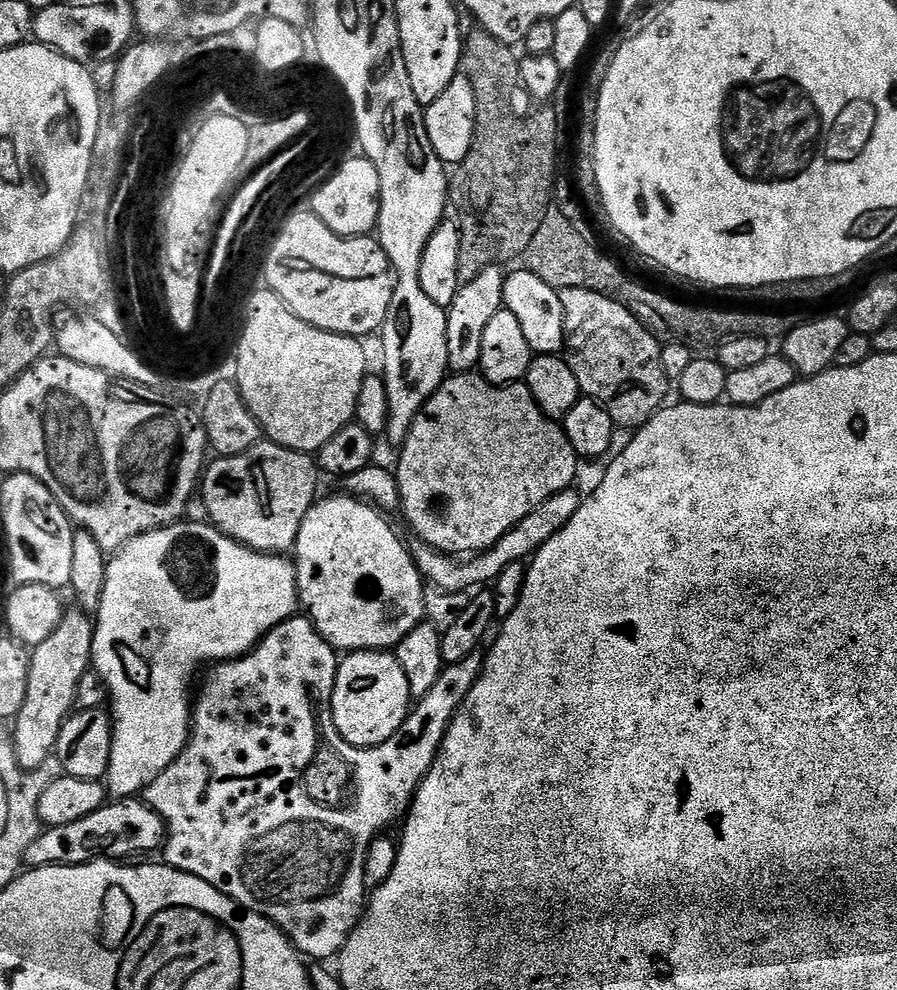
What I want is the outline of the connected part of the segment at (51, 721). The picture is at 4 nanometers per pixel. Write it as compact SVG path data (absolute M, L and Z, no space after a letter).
M72 606L65 611L54 634L50 634L46 642L31 649L26 702L22 702L22 710L14 717L20 724L20 746L15 752L16 756L24 756L21 768L32 764L32 760L40 760L40 756L44 756L44 748L52 752L48 744L55 749L56 743L53 742L52 736L58 738L64 721L73 715L79 680L90 671L95 633L93 617L83 608Z

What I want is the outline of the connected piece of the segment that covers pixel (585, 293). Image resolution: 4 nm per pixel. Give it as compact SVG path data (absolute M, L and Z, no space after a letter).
M562 288L559 289L560 298L562 302L562 306L565 310L565 330L564 330L564 338L566 341L566 359L568 361L568 365L570 366L570 370L574 374L574 378L578 378L578 386L580 387L581 393L585 397L591 398L599 402L599 404L607 410L607 413L610 414L610 418L612 420L613 425L617 427L624 428L632 428L631 430L638 430L645 426L653 418L653 416L658 413L660 408L665 405L665 400L668 396L668 390L672 387L672 382L668 379L668 376L663 372L657 372L657 374L651 374L652 372L652 364L654 368L654 361L659 357L662 351L662 344L657 337L653 336L651 330L648 329L644 323L637 318L627 308L626 306L622 306L618 302L614 302L610 298L606 298L602 294L598 294L594 290L586 290L585 288Z

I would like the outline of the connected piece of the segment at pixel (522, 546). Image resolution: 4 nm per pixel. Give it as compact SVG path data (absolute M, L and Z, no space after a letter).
M571 487L554 494L546 502L538 505L526 518L522 518L522 522L515 524L495 547L489 548L487 552L465 559L468 560L465 564L460 561L463 559L447 552L437 552L429 544L416 542L415 545L413 543L410 551L413 558L416 559L420 575L424 577L427 583L441 587L444 591L455 593L467 593L469 590L491 585L500 577L502 570L506 570L506 566L510 566L519 560L527 561L535 556L539 548L546 546L546 542L550 542L550 538L554 538L554 534L558 534L560 530L565 528L570 522L570 518L574 518L574 514L578 514L582 496L579 496L576 491L575 487Z

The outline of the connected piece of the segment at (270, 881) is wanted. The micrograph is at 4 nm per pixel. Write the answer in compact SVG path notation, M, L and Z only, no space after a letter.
M297 614L290 620L283 620L278 627L267 632L247 656L217 663L211 669L213 672L205 678L200 697L197 700L195 697L194 700L187 746L180 752L179 758L169 768L162 770L162 774L158 774L158 778L154 778L154 782L150 782L150 786L142 793L144 803L149 804L164 820L166 839L162 849L163 863L169 868L202 878L202 882L210 882L210 886L229 896L235 904L265 916L291 940L292 947L305 957L313 956L312 960L316 962L328 962L331 956L332 959L339 957L352 936L352 931L360 925L360 919L364 917L368 901L365 859L370 846L379 834L383 833L380 831L396 821L399 823L407 815L425 774L432 769L433 762L439 756L441 742L448 733L457 710L464 704L484 668L484 657L485 655L477 650L466 659L443 667L436 684L415 703L399 732L376 747L358 748L346 742L334 725L332 691L336 685L337 649L320 635L307 615Z

